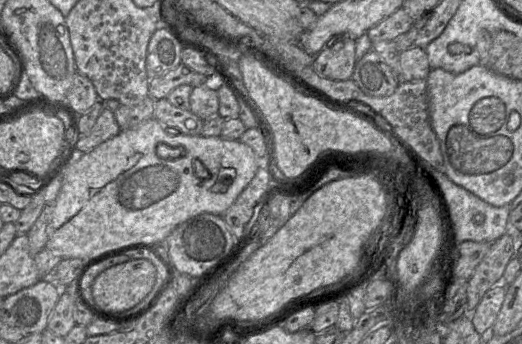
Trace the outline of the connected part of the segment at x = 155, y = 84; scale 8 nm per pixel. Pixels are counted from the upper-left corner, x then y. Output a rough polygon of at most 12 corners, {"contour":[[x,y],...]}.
{"contour":[[182,63],[149,80],[148,94],[166,98],[182,84],[197,87],[208,77]]}

